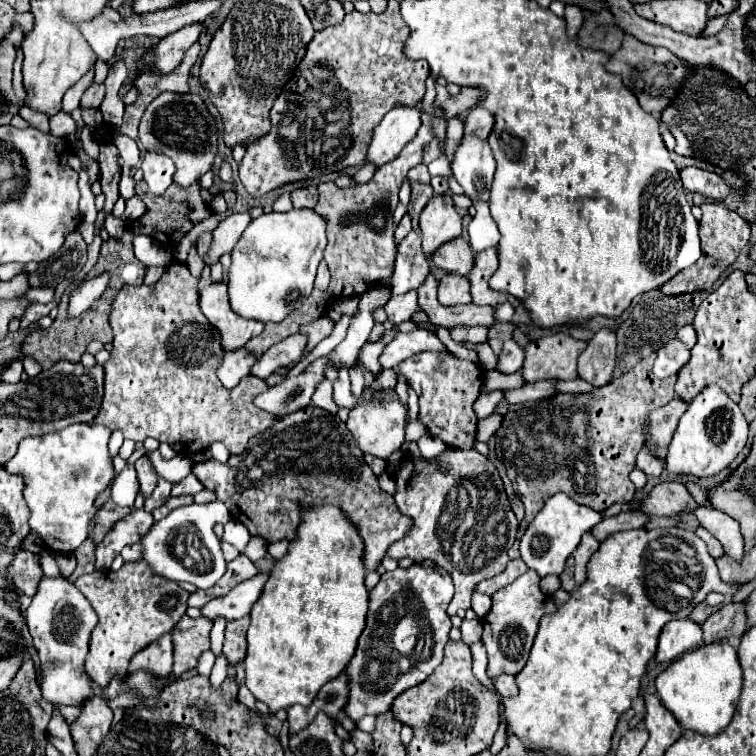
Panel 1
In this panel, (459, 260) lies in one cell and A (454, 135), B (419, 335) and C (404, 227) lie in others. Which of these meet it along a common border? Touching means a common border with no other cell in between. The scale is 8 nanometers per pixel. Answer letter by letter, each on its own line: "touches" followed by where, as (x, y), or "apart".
A: apart
B: apart
C: apart

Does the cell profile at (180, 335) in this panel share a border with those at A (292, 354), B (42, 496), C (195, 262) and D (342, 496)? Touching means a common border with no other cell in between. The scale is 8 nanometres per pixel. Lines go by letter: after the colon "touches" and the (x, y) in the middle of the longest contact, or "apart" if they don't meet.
A: touches (256, 376)
B: touches (103, 424)
C: touches (190, 271)
D: touches (254, 436)

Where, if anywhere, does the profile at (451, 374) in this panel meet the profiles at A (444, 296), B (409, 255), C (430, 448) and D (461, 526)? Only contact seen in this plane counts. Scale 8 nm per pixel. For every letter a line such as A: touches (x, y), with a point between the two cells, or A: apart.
A: apart
B: apart
C: touches (438, 438)
D: touches (459, 447)

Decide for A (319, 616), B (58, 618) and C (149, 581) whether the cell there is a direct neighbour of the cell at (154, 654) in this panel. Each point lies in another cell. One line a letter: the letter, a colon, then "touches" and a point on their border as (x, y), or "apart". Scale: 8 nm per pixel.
A: apart
B: apart
C: touches (144, 648)

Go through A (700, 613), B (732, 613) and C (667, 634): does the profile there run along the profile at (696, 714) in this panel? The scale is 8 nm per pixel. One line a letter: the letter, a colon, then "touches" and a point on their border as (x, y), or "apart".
A: apart
B: touches (717, 642)
C: touches (686, 652)

